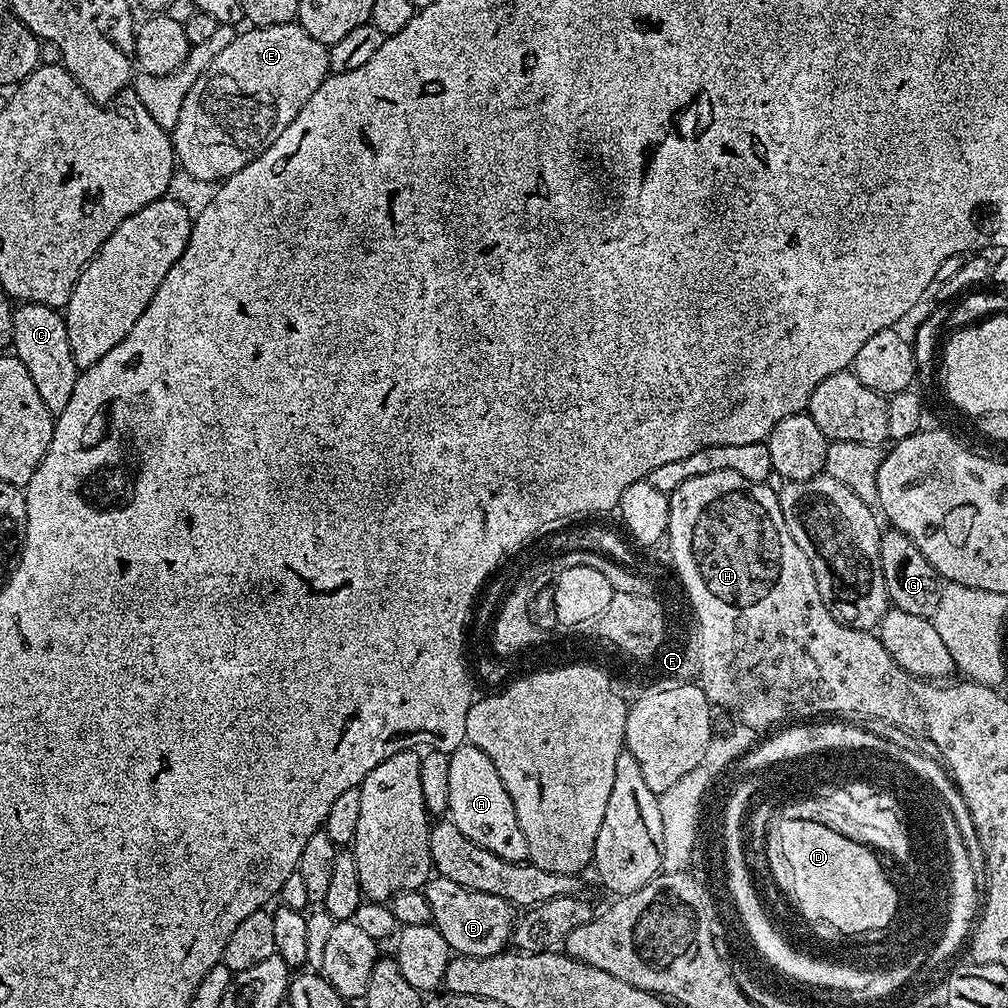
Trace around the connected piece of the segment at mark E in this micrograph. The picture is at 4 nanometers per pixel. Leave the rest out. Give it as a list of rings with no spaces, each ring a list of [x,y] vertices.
[[[299,22],[261,28],[252,26],[247,30],[249,32],[241,36],[240,33],[233,35],[230,46],[217,54],[194,86],[190,86],[182,102],[182,111],[178,113],[178,122],[170,129],[177,165],[196,180],[223,182],[257,160],[274,138],[298,118],[298,110],[310,102],[310,94],[314,94],[330,75],[327,47],[318,42],[318,38],[310,38]]]

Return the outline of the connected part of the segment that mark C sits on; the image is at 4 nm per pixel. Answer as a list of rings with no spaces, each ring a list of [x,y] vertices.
[[[17,303],[13,307],[14,314],[14,338],[12,339],[11,351],[30,370],[30,378],[34,381],[34,387],[38,389],[38,395],[42,402],[46,402],[46,410],[52,412],[53,417],[62,414],[70,402],[70,394],[74,394],[74,382],[78,375],[78,369],[74,362],[74,354],[70,350],[70,334],[66,334],[66,322],[63,315],[57,309],[41,304]]]

